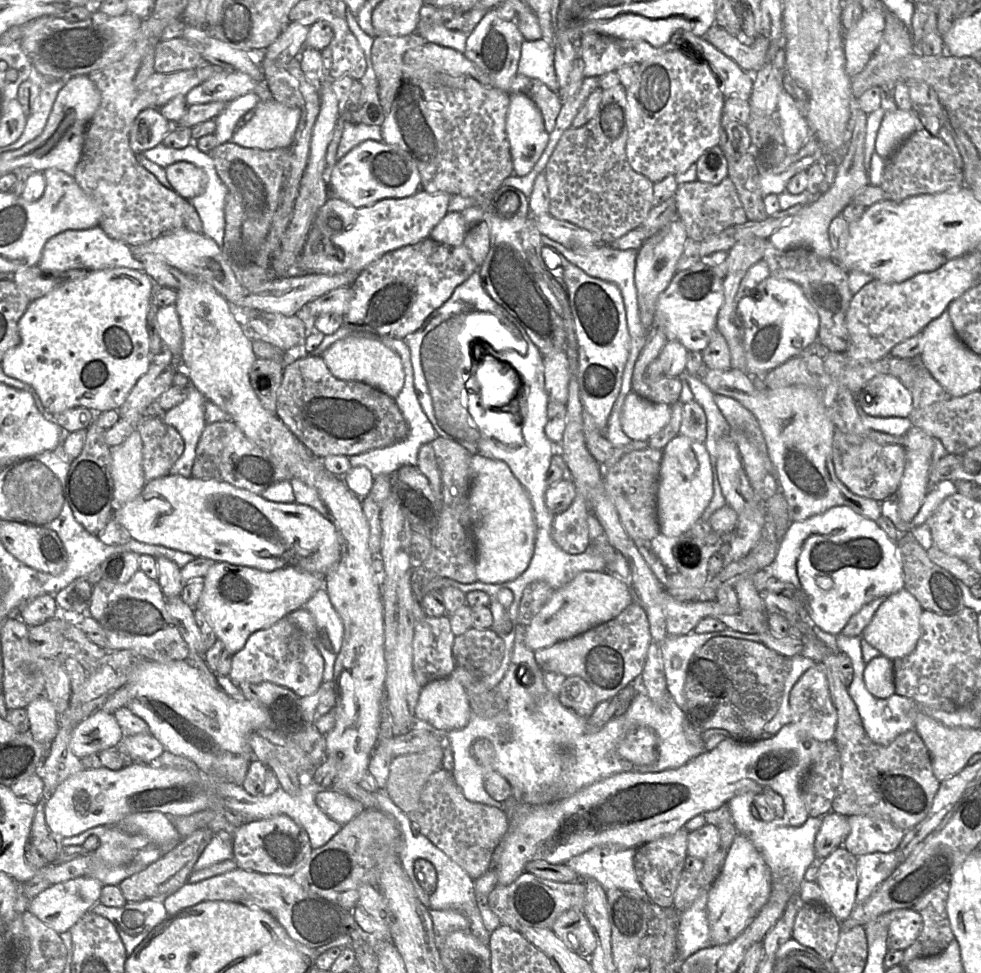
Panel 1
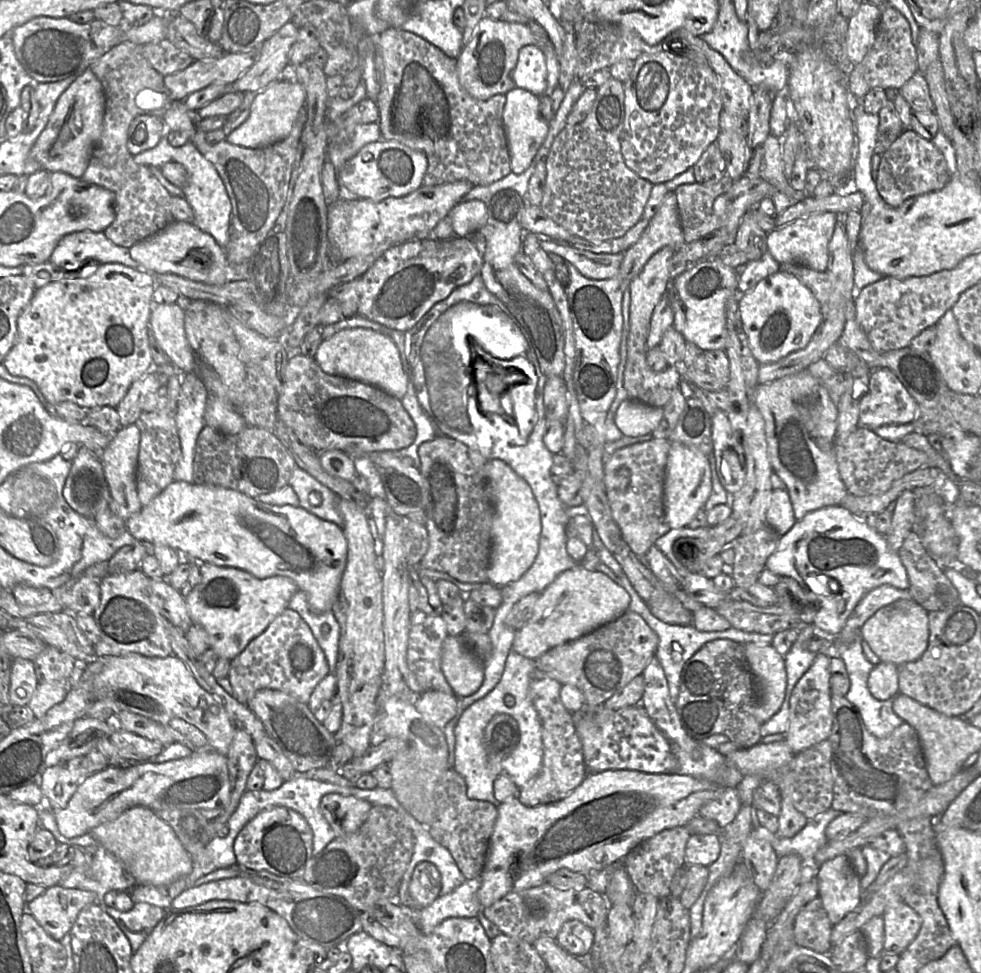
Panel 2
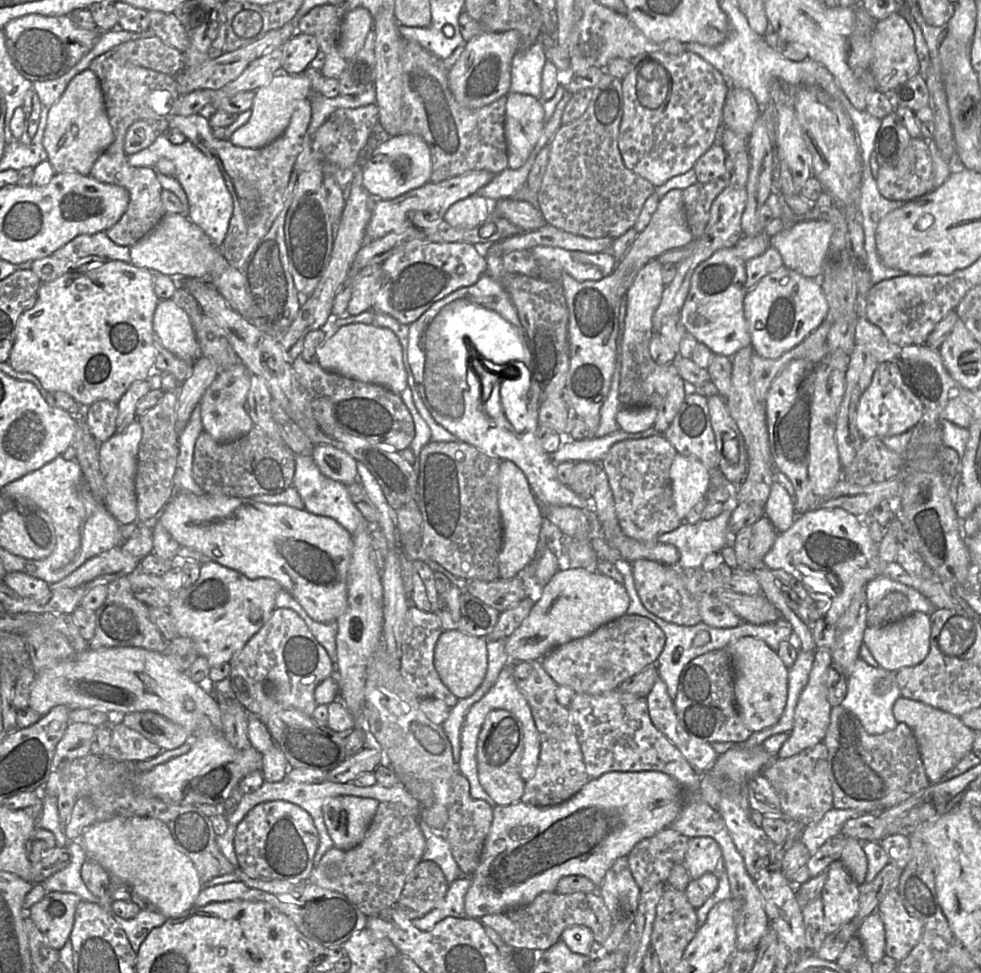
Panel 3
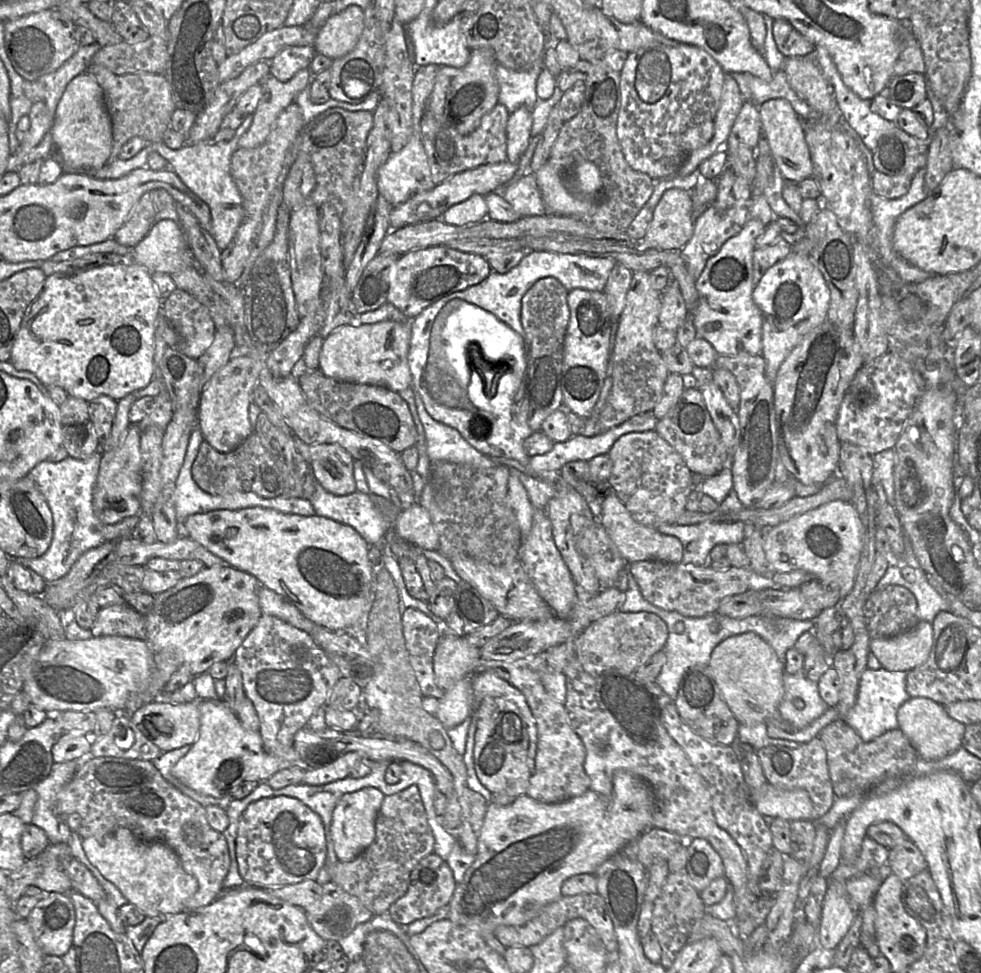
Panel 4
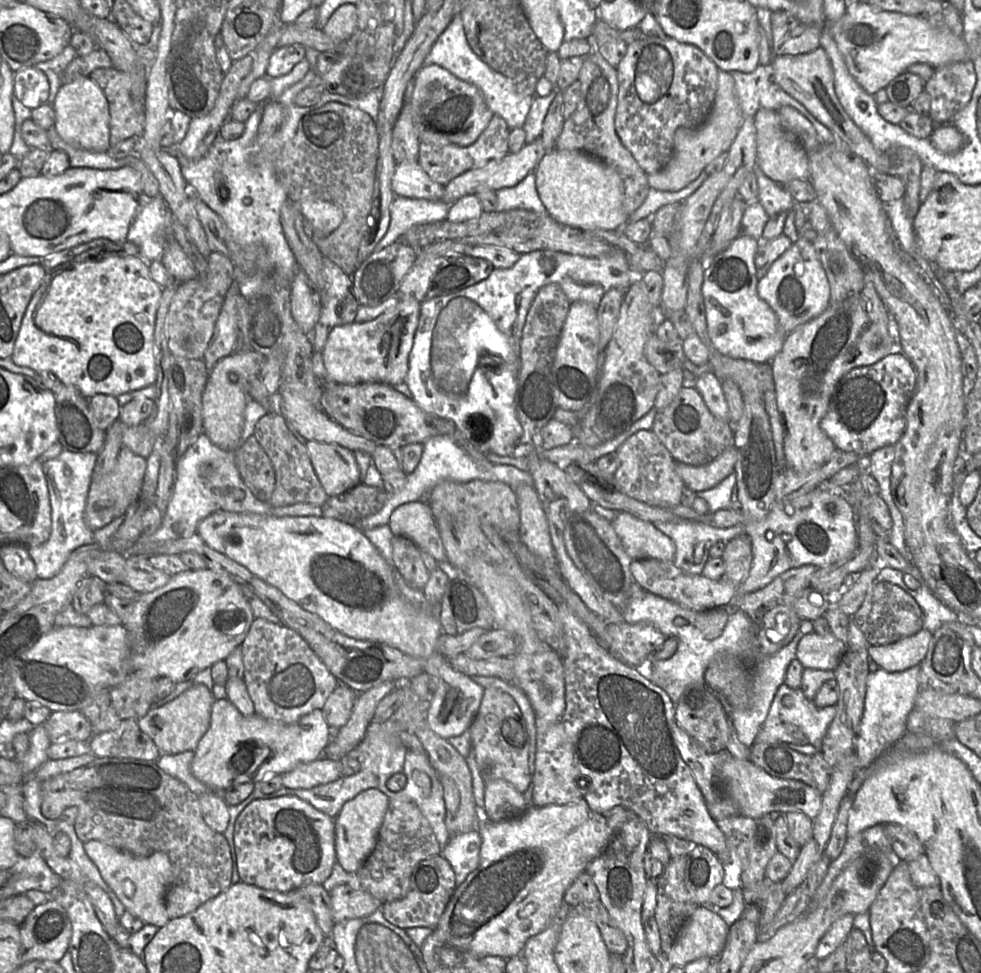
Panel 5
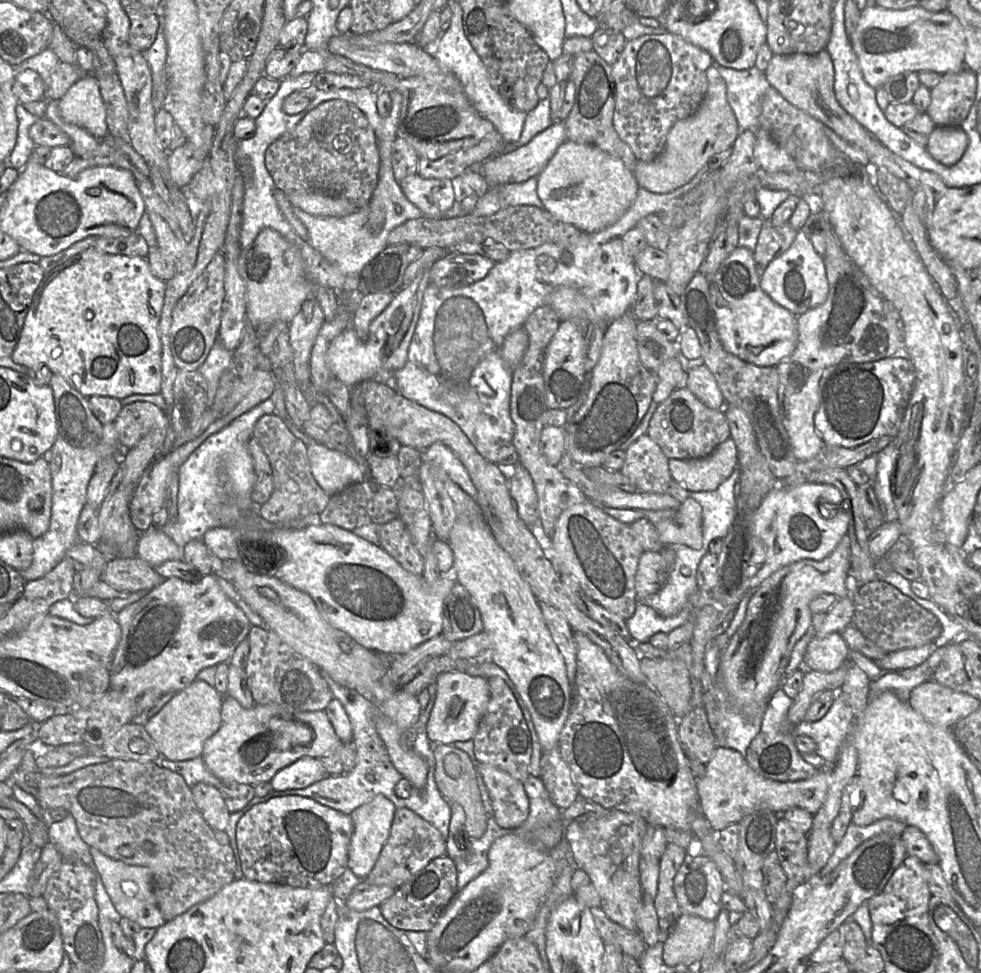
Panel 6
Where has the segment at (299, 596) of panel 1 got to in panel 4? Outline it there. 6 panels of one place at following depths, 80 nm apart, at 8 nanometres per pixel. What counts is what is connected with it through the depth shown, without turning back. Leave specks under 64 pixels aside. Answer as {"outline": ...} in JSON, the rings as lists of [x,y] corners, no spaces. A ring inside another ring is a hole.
{"outline":[[[229,565],[205,567],[192,577],[183,577],[169,590],[152,595],[154,596],[153,608],[144,615],[147,632],[145,641],[155,654],[164,649],[180,651],[185,664],[189,665],[194,675],[207,672],[215,663],[229,662],[263,616],[258,598],[260,587],[261,584],[256,577]]]}

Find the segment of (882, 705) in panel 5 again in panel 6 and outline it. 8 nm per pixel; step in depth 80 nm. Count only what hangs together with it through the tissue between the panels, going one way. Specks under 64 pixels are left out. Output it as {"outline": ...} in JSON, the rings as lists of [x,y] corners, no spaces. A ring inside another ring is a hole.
{"outline":[[[944,647],[936,648],[933,651],[932,655],[930,654],[930,656],[927,658],[927,660],[918,666],[915,666],[915,667],[909,668],[909,669],[904,669],[902,671],[883,673],[883,675],[880,678],[870,681],[869,699],[874,697],[874,696],[877,696],[878,694],[880,694],[882,692],[892,691],[897,695],[897,697],[901,701],[908,703],[911,690],[913,688],[915,688],[916,686],[918,686],[918,685],[920,685],[926,681],[931,680],[932,674],[933,674],[935,668],[940,663],[944,653],[945,653]]]}

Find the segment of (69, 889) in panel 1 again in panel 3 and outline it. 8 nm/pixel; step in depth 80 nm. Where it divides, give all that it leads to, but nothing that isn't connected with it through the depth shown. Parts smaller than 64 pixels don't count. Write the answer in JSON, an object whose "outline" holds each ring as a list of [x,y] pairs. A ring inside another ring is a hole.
{"outline":[[[47,892],[37,903],[31,906],[26,916],[29,916],[43,933],[47,943],[54,949],[60,951],[70,939],[73,929],[75,912],[82,898],[70,892]]]}

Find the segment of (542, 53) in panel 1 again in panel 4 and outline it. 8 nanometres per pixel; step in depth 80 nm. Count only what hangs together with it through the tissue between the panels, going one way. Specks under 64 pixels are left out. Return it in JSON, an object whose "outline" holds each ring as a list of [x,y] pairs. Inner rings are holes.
{"outline":[[[497,65],[498,103],[504,105],[509,114],[521,106],[533,109],[538,101],[536,83],[543,67],[540,65],[527,71],[514,71]]]}

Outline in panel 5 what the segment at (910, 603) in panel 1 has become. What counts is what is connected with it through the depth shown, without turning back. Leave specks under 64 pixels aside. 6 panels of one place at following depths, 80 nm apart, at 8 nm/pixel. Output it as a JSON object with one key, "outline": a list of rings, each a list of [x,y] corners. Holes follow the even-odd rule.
{"outline":[[[923,628],[915,635],[888,645],[868,648],[869,657],[887,672],[900,672],[919,665],[925,658],[932,633]]]}

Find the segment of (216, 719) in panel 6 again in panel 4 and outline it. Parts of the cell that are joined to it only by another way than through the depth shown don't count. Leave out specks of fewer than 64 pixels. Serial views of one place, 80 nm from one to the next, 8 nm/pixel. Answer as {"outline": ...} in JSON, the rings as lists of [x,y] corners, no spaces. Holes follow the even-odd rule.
{"outline":[[[199,699],[184,703],[153,701],[128,714],[131,722],[161,751],[192,745],[200,728]]]}

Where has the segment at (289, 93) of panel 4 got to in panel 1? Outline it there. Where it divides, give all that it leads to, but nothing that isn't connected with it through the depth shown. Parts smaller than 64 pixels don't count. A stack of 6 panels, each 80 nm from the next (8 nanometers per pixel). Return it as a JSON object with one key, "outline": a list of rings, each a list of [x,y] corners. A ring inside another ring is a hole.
{"outline":[[[273,99],[260,101],[252,118],[235,130],[231,141],[243,148],[272,150],[289,147],[300,120],[301,109]]]}

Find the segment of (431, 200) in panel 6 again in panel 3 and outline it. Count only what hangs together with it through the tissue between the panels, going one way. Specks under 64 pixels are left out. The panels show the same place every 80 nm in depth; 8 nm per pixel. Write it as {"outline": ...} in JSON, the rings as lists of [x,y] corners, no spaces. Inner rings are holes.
{"outline":[[[418,135],[385,137],[361,166],[363,185],[376,199],[390,200],[430,182],[431,159],[426,142]]]}

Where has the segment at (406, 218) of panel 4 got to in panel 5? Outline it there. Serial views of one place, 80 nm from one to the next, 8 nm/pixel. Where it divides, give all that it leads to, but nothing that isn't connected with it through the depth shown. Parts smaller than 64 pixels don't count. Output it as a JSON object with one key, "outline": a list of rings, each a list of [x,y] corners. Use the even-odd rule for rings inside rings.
{"outline":[[[539,137],[530,144],[525,144],[517,153],[509,152],[502,159],[490,161],[484,166],[470,169],[455,177],[444,185],[444,193],[440,201],[452,205],[461,197],[474,194],[479,187],[487,187],[493,191],[497,191],[504,187],[513,187],[521,182],[530,172],[534,172],[536,166],[547,152],[548,150],[544,148]]]}

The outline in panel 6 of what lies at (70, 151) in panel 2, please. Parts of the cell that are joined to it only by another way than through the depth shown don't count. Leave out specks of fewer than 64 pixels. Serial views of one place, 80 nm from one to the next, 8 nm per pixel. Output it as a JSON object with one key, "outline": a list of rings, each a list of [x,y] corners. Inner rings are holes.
{"outline":[[[92,74],[77,80],[58,100],[61,117],[87,130],[97,139],[108,135],[106,106]]]}

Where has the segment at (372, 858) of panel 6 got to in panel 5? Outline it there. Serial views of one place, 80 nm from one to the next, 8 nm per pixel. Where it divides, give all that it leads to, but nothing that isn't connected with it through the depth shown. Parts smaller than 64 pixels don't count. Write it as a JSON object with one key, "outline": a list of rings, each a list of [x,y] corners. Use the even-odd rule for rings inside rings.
{"outline":[[[369,788],[345,802],[335,817],[335,851],[340,865],[347,872],[358,870],[374,850],[378,833],[389,805],[389,798],[379,789]]]}

